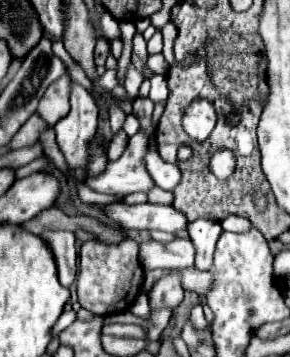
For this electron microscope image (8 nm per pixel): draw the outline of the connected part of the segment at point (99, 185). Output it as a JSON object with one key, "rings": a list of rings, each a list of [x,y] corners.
{"rings":[[[146,132],[134,134],[128,140],[124,154],[118,160],[108,162],[106,172],[96,178],[88,178],[86,184],[98,192],[112,196],[126,196],[132,192],[148,194],[154,188],[154,180],[150,178],[144,166],[146,148],[148,148]]]}

